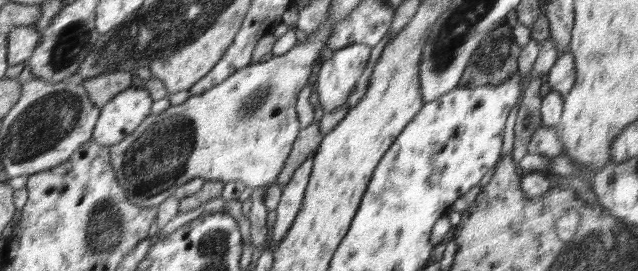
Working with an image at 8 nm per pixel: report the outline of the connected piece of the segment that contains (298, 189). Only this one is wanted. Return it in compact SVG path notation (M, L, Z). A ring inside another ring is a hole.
M314 154L302 162L302 165L294 171L290 181L283 186L281 198L275 209L275 224L271 227L274 243L281 243L293 227L294 220L301 211L304 203L305 189L312 177Z

